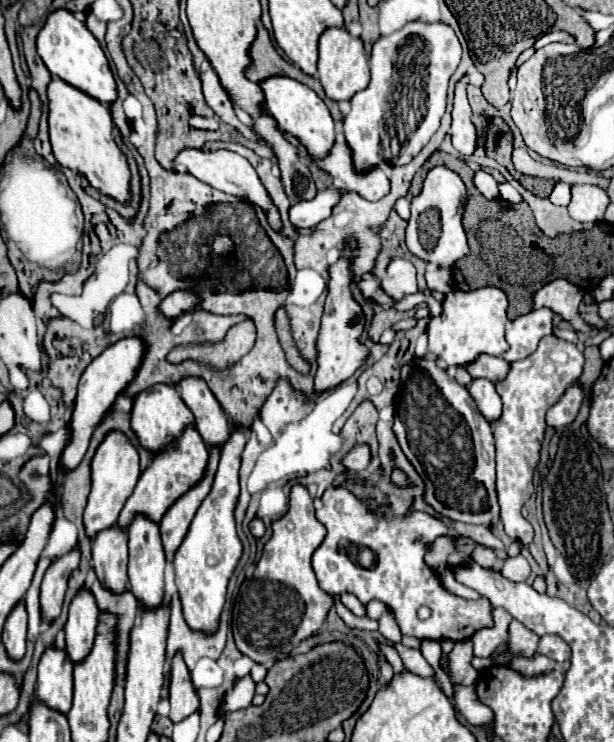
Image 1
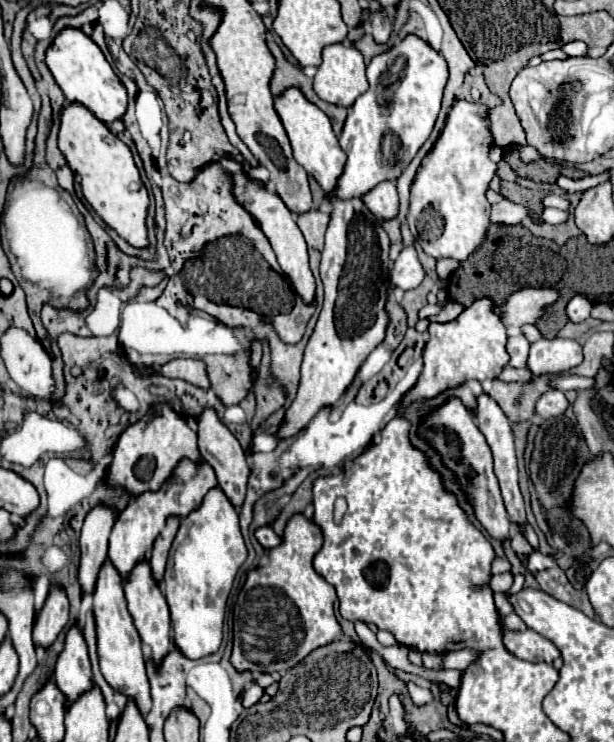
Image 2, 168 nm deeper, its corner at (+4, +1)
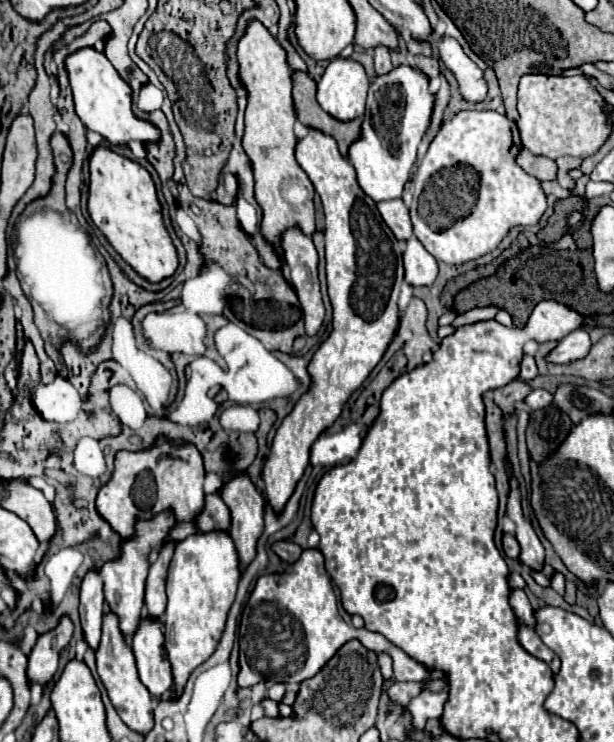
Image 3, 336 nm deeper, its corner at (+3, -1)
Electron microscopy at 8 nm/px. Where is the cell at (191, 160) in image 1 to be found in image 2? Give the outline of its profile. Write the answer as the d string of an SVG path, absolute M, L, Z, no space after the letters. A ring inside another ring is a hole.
M235 173L233 175L233 195L237 199L237 203L241 203L251 215L253 219L261 221L261 229L267 235L277 261L285 273L285 277L289 279L289 283L293 285L293 289L297 291L297 295L307 303L313 305L315 303L315 277L309 269L309 255L307 255L307 243L303 239L303 233L299 231L293 213L285 207L285 203L277 197L277 193L269 193L265 187L257 187L247 175L243 173Z

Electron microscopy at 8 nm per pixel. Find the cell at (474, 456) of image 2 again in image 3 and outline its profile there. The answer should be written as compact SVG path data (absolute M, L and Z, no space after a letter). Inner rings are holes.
M514 535L502 537L502 549L504 549L504 553L506 553L508 557L512 557L512 559L516 559L518 553L520 553L520 547L518 547L518 541L516 541Z

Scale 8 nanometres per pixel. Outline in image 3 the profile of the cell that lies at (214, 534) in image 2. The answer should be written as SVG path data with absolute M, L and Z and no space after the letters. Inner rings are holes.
M228 531L194 533L176 543L174 557L168 571L166 595L168 605L164 611L164 637L166 653L174 673L174 695L182 693L190 673L202 665L218 647L224 633L228 609L234 601L240 579L240 557L234 539Z

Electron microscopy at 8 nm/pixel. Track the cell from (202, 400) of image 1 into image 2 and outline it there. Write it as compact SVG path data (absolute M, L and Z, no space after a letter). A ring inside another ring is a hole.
M207 409L201 413L201 417L197 419L197 429L199 429L199 451L201 457L213 467L219 487L225 493L225 497L233 503L235 509L241 509L243 501L245 501L245 493L247 493L247 479L249 479L249 465L247 465L247 455L241 449L239 441L233 437L233 433L221 423L221 419L217 417L217 413L213 409Z

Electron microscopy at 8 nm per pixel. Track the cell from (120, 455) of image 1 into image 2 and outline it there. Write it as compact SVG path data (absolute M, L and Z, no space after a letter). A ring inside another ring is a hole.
M93 507L85 519L81 531L81 563L79 563L79 585L83 595L95 591L97 575L107 561L107 539L115 523L115 511L107 507Z

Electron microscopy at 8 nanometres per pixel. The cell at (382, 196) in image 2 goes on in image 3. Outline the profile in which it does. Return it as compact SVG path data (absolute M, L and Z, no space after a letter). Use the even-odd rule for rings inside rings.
M402 199L380 201L376 207L378 207L384 223L392 229L392 233L394 233L398 239L408 239L408 237L412 235L412 225L410 225L408 207L404 205Z

